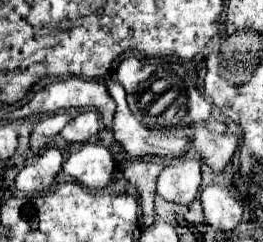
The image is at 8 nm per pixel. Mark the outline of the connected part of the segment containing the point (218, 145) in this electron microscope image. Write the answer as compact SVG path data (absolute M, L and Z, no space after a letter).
M195 127L193 135L193 145L203 157L203 161L211 167L211 171L219 173L225 169L225 165L231 161L235 149L239 143L239 135L233 131L227 133L217 133L207 127Z

